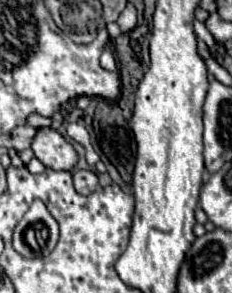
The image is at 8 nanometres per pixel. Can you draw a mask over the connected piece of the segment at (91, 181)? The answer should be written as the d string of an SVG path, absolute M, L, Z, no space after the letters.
M73 170L73 186L79 194L87 196L99 186L97 184L97 174L91 172L91 170Z

